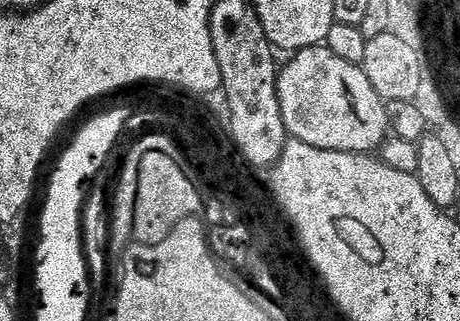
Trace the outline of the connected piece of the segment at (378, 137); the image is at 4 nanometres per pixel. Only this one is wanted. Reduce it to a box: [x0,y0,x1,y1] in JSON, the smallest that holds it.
[277,45,391,154]

